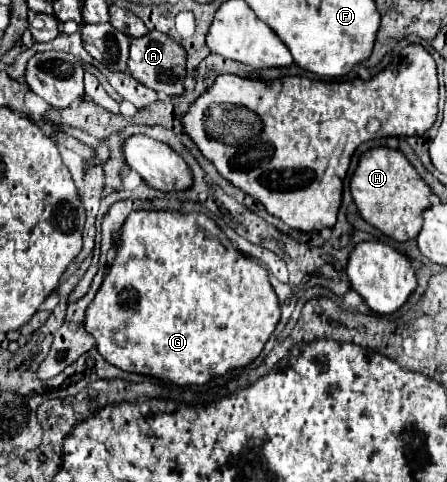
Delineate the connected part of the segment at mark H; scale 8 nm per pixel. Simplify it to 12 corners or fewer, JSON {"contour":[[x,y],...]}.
{"contour":[[399,150],[361,156],[359,216],[397,242],[417,238],[431,188]]}

